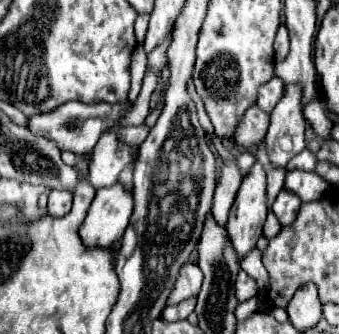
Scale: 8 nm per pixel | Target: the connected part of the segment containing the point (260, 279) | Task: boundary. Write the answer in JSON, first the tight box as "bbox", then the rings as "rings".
{"bbox":[242,248,268,290],"rings":[[[252,248],[252,252],[248,252],[248,256],[244,256],[242,270],[256,280],[260,290],[266,290],[266,286],[268,286],[268,272],[266,272],[266,268],[262,264],[258,248]]]}

